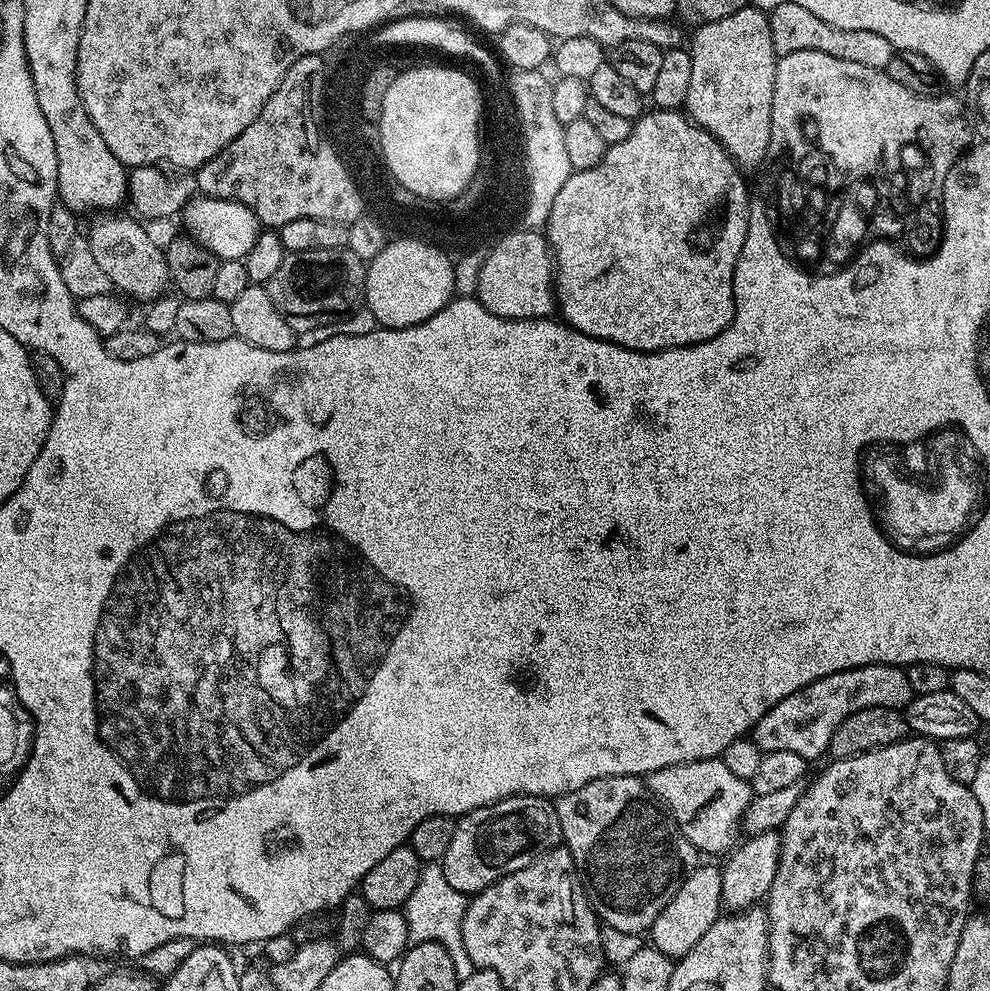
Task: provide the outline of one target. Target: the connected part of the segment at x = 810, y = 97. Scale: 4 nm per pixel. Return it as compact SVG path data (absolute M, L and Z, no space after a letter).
M794 50L794 54L780 56L776 62L774 74L774 102L772 114L775 123L780 126L794 126L803 120L812 121L816 126L858 126L875 118L884 116L894 118L900 125L898 131L902 138L914 138L924 148L932 151L932 164L937 174L945 176L959 162L960 157L968 151L974 140L974 128L970 116L964 113L966 104L956 96L920 96L917 92L906 90L906 86L898 86L887 71L870 66L858 66L858 62L846 62L842 58L834 58L831 54L822 54L822 50Z

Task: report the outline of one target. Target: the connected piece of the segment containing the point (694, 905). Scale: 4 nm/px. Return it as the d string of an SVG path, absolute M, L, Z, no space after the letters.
M701 863L691 874L678 886L674 898L666 902L662 914L654 918L650 929L651 947L662 950L662 954L673 958L679 958L690 954L694 946L714 926L714 922L722 915L722 874L717 865Z

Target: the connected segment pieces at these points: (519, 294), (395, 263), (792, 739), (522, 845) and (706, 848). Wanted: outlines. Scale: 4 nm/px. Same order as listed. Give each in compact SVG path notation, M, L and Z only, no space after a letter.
M535 230L505 232L498 240L488 253L483 253L475 299L486 306L490 314L498 314L507 320L542 320L551 317L557 302L554 295L554 257L547 239Z
M392 238L384 245L384 249L373 260L367 261L366 286L364 287L364 304L372 311L377 325L381 328L409 328L415 324L426 322L438 310L442 310L453 299L454 264L435 243L413 238Z
M867 664L826 674L826 678L810 682L810 686L790 694L790 698L782 698L778 706L762 714L762 718L758 718L752 727L750 738L763 753L790 750L794 754L802 754L806 761L815 762L820 755L823 757L827 753L834 730L838 730L838 726L842 726L850 714L874 706L903 710L908 707L912 697L905 669L895 664Z
M507 796L456 820L454 839L442 861L446 882L454 890L475 894L514 870L522 870L541 852L561 843L556 805L542 796Z
M723 758L666 766L649 772L646 783L649 792L675 816L682 834L686 834L697 853L709 852L712 856L723 857L736 847L738 837L732 831L741 827L754 793L751 783L733 774Z

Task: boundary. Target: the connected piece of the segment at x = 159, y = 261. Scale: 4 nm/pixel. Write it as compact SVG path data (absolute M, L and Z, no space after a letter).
M108 210L103 214L91 217L92 225L86 231L86 239L94 258L101 270L106 270L106 278L110 278L113 289L125 297L133 296L136 300L151 302L165 295L170 288L168 263L164 257L164 248L156 245L156 240L143 228L135 215L119 216L116 210Z

